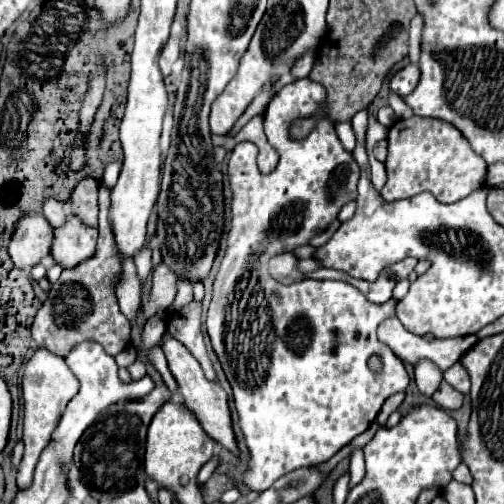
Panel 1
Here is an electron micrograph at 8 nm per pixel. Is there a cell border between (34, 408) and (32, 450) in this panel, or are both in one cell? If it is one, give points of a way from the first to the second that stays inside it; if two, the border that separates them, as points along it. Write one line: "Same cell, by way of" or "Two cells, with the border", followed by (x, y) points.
Same cell, by way of (34, 450)

